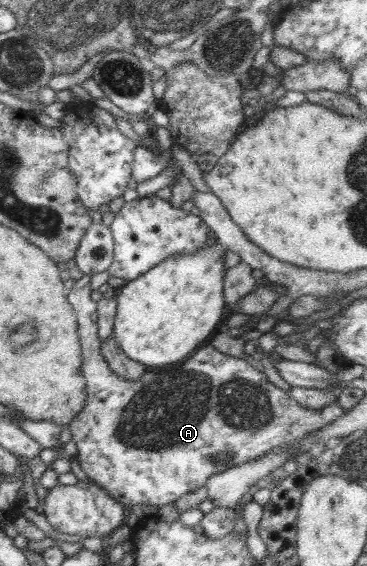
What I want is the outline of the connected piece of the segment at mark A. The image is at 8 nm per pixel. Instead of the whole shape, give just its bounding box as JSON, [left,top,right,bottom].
[67,275,348,508]

